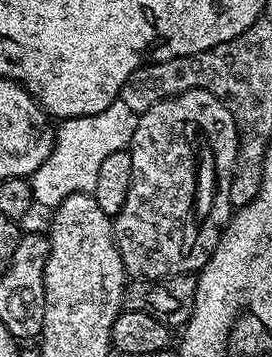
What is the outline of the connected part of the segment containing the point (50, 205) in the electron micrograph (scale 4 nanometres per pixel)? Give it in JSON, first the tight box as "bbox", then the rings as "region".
{"bbox":[29,97,139,209],"region":[[[119,97],[112,105],[108,105],[108,109],[100,109],[100,113],[61,120],[54,132],[52,153],[48,153],[44,165],[40,165],[40,169],[29,176],[35,204],[39,208],[53,209],[73,195],[91,194],[96,189],[96,172],[105,158],[129,148],[136,133],[138,117],[139,112],[128,109],[128,105],[124,105]]]}

